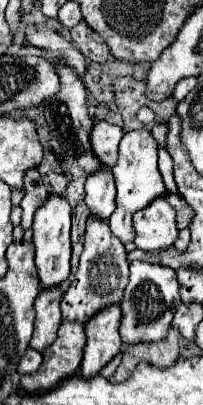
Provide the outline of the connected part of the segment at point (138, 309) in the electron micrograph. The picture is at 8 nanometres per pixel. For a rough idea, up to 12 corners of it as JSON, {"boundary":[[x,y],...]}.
{"boundary":[[130,262],[124,344],[166,338],[178,308],[172,268]]}

